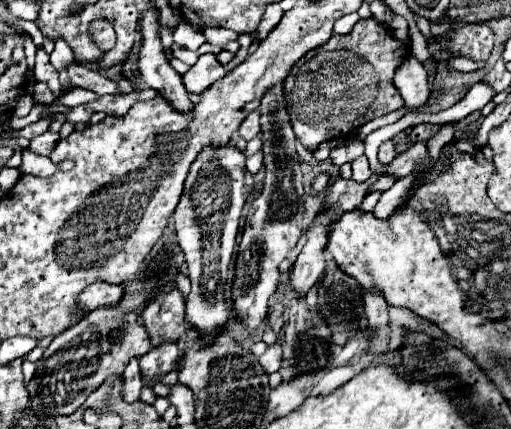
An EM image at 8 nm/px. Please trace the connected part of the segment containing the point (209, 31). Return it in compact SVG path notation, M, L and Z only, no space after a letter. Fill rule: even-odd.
M207 28L202 32L207 39L207 43L217 46L217 53L214 53L215 55L228 43L228 39L229 41L237 39L237 33L229 29Z

